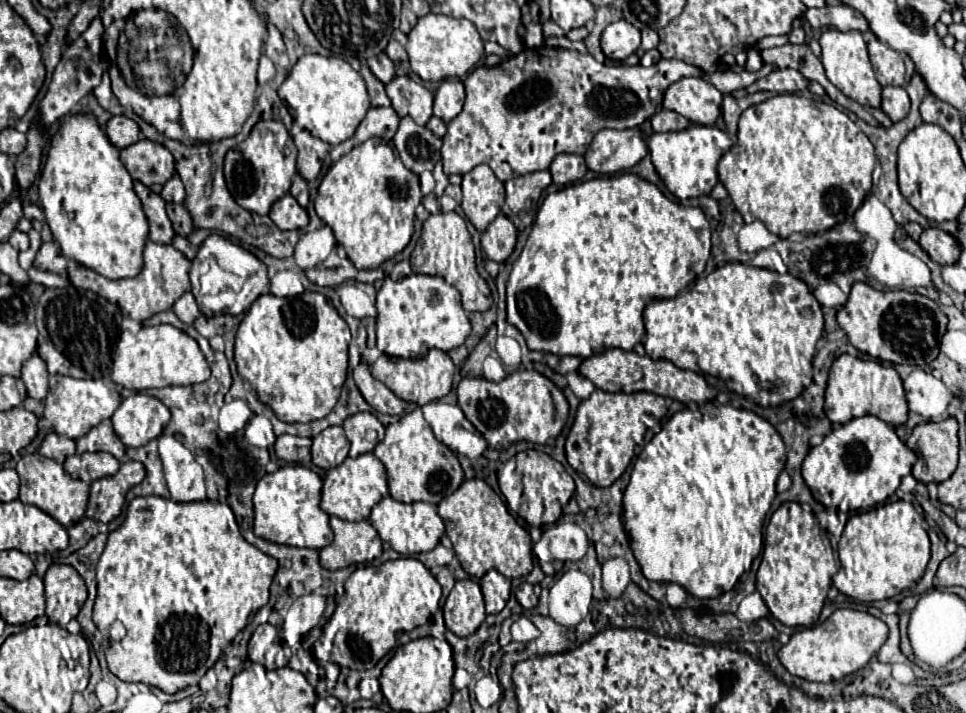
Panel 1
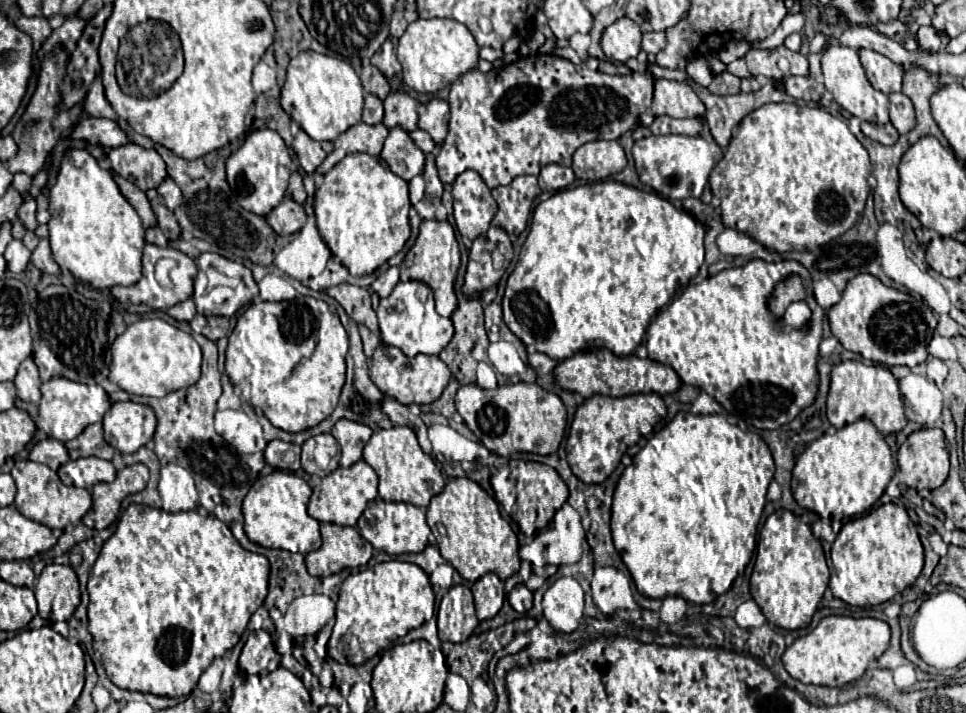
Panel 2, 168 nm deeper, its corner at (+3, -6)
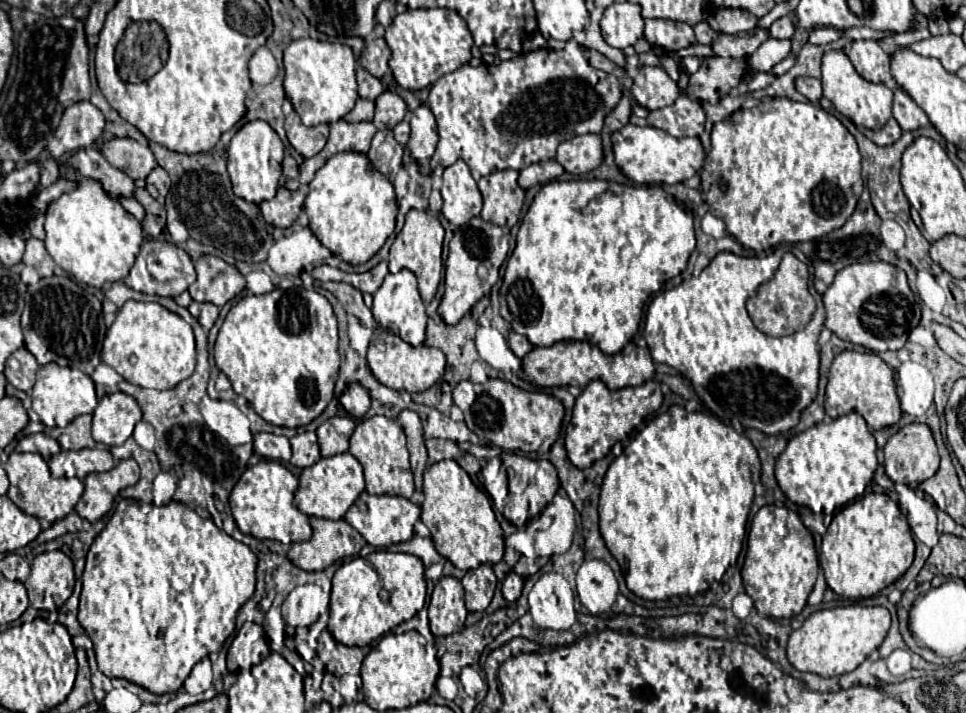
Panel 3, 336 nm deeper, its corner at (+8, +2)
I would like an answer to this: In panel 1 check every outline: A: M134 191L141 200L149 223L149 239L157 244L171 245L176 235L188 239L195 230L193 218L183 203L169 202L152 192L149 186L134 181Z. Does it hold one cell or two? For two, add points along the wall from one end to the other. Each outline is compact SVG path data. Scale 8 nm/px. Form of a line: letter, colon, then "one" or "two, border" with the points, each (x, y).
A: two, border (166, 202), (165, 212), (176, 234)

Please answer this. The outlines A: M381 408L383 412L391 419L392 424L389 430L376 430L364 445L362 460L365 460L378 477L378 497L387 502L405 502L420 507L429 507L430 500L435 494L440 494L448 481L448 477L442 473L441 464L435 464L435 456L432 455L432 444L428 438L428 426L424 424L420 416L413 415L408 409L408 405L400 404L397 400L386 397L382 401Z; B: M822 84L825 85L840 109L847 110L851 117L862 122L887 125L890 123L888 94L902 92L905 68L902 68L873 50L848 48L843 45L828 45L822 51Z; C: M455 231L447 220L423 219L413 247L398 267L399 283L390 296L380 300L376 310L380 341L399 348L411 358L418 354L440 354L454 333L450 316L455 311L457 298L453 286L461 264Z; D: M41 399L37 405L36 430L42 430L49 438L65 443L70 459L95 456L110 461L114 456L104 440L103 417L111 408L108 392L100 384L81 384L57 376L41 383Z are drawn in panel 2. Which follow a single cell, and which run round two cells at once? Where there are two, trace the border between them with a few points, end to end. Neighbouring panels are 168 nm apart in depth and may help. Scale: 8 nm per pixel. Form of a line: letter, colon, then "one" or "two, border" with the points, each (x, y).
A: two, border (394, 425), (399, 424), (408, 427), (414, 433), (418, 445), (431, 455)
B: two, border (858, 51), (858, 58), (868, 81), (876, 89), (887, 95)
C: two, border (400, 281), (408, 279), (422, 281), (431, 291), (434, 309), (441, 316), (449, 317)
D: two, border (101, 422), (90, 423), (75, 437), (65, 443)

